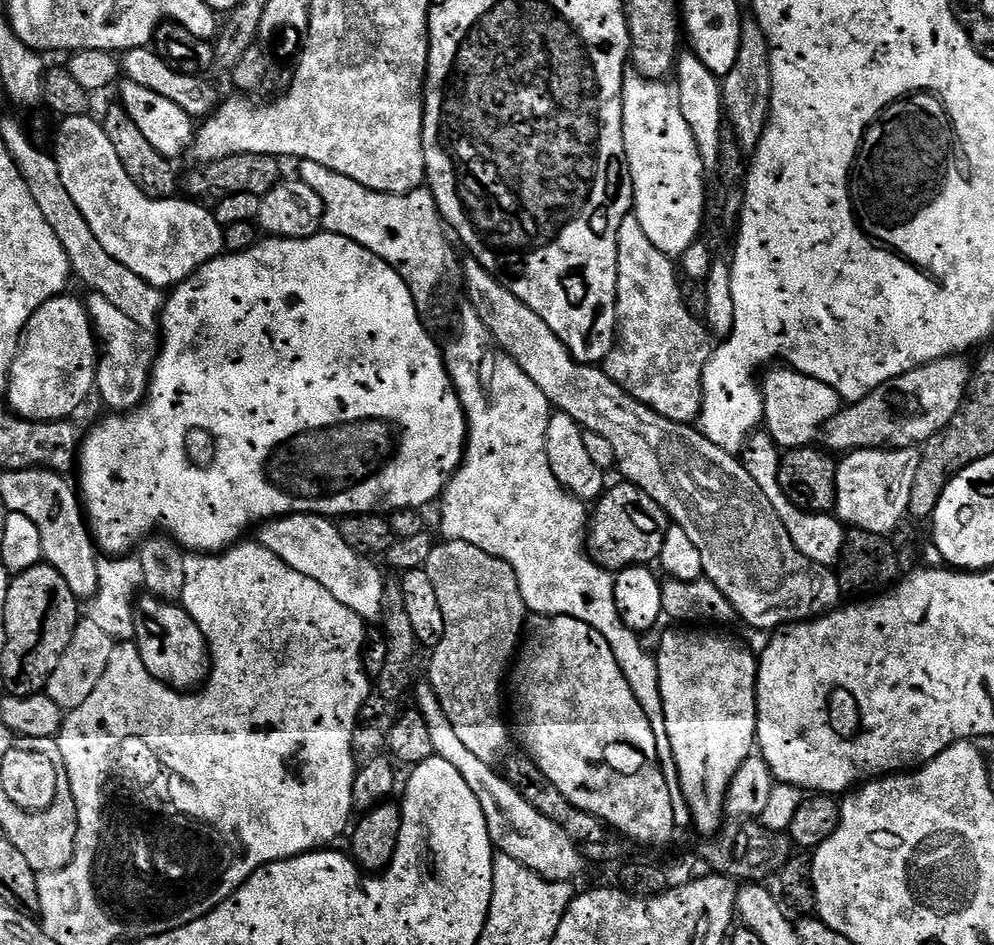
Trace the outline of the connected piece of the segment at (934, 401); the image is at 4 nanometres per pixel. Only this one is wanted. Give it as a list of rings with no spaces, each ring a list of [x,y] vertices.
[[[944,356],[941,360],[923,364],[878,386],[862,399],[841,407],[839,414],[830,418],[830,422],[825,424],[822,429],[822,444],[823,440],[825,444],[823,447],[833,453],[847,454],[863,448],[886,448],[889,446],[910,448],[927,444],[935,432],[940,432],[950,422],[950,418],[954,418],[958,414],[958,410],[963,406],[964,398],[968,394],[968,386],[974,372],[971,367],[967,368],[960,360],[963,359],[956,356]]]

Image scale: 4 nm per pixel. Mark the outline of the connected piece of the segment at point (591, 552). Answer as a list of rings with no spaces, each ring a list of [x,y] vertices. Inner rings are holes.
[[[619,483],[613,488],[611,485],[595,501],[590,516],[590,535],[586,541],[586,551],[594,563],[601,564],[613,574],[621,572],[623,568],[648,566],[659,561],[670,525],[668,515],[662,506],[658,506],[658,502],[654,502],[654,498],[650,498],[650,494],[633,484]]]

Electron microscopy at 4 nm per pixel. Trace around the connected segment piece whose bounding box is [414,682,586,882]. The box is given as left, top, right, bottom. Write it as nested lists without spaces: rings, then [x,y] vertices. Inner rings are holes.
[[[427,682],[420,683],[414,688],[414,704],[416,700],[415,707],[422,714],[422,718],[426,718],[436,755],[450,762],[450,766],[454,766],[454,770],[462,774],[466,786],[474,790],[474,798],[478,798],[478,803],[482,805],[482,814],[486,814],[486,826],[490,830],[493,849],[499,855],[514,858],[514,862],[526,866],[543,880],[575,881],[575,876],[583,874],[586,860],[580,855],[580,849],[566,834],[566,830],[557,828],[554,822],[550,822],[550,818],[538,814],[538,810],[534,810],[534,806],[526,802],[523,794],[507,778],[496,773],[497,769],[493,765],[482,762],[482,758],[466,748],[465,743],[458,738],[454,726],[450,724],[450,718],[446,718],[432,685]]]

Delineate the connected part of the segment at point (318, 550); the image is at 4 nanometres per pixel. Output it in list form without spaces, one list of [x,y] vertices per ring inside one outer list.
[[[295,512],[259,525],[257,532],[260,533],[254,536],[255,543],[270,550],[270,554],[278,554],[290,570],[298,570],[298,574],[314,578],[318,586],[326,586],[342,606],[354,610],[361,620],[376,622],[383,617],[386,579],[379,566],[372,561],[375,559],[371,555],[354,550],[329,517],[318,516],[314,512]]]

